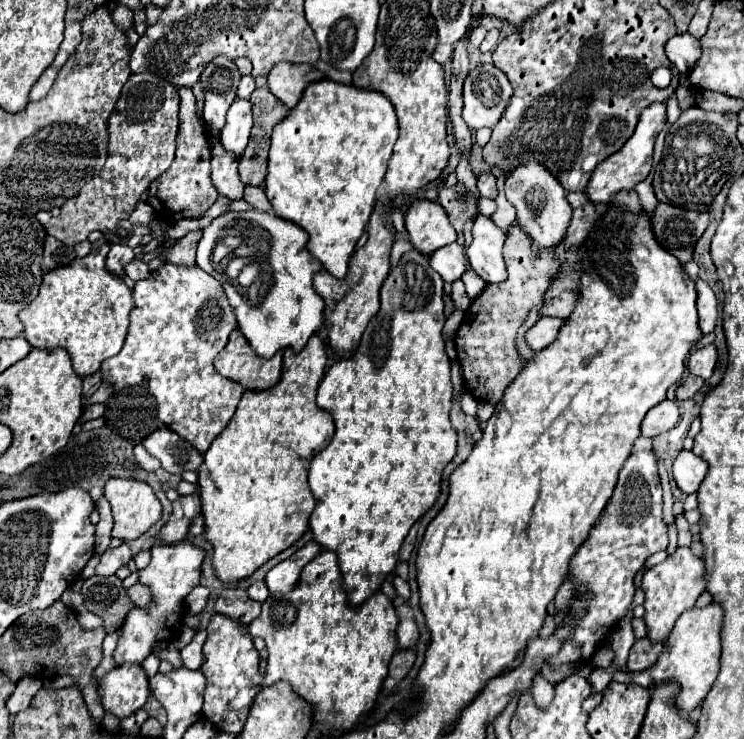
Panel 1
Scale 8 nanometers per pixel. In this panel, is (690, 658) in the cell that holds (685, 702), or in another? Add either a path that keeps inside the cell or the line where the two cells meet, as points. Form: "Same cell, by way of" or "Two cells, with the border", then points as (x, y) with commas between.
Same cell, by way of (695, 695)

